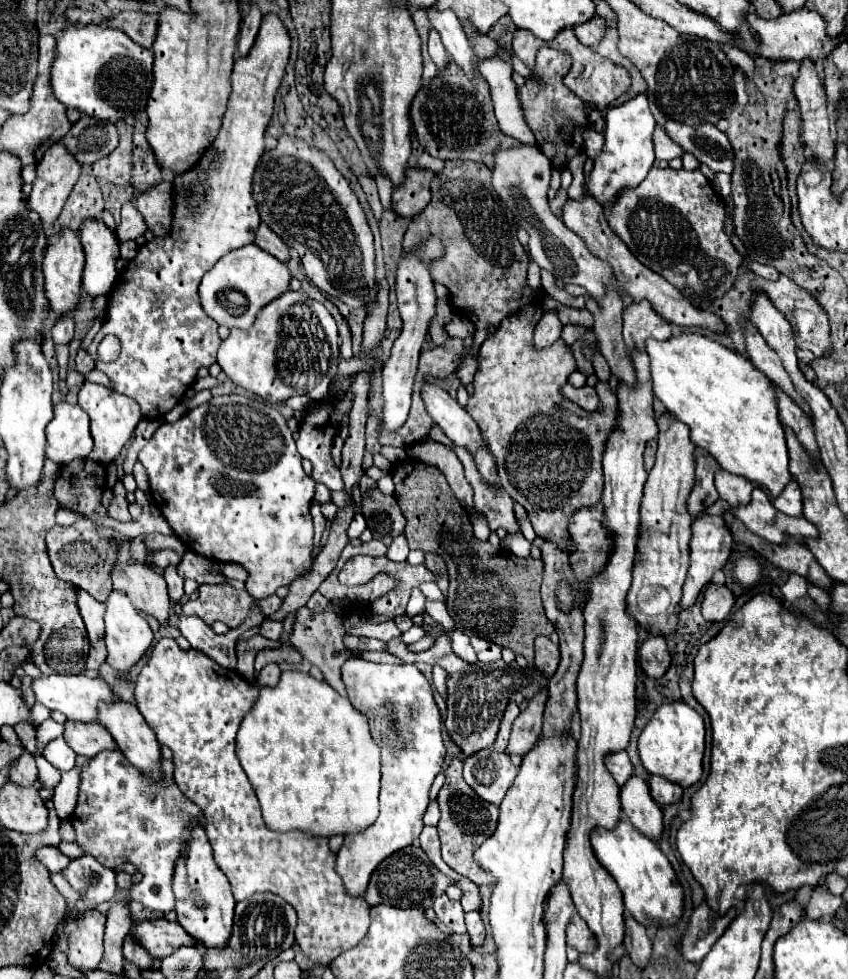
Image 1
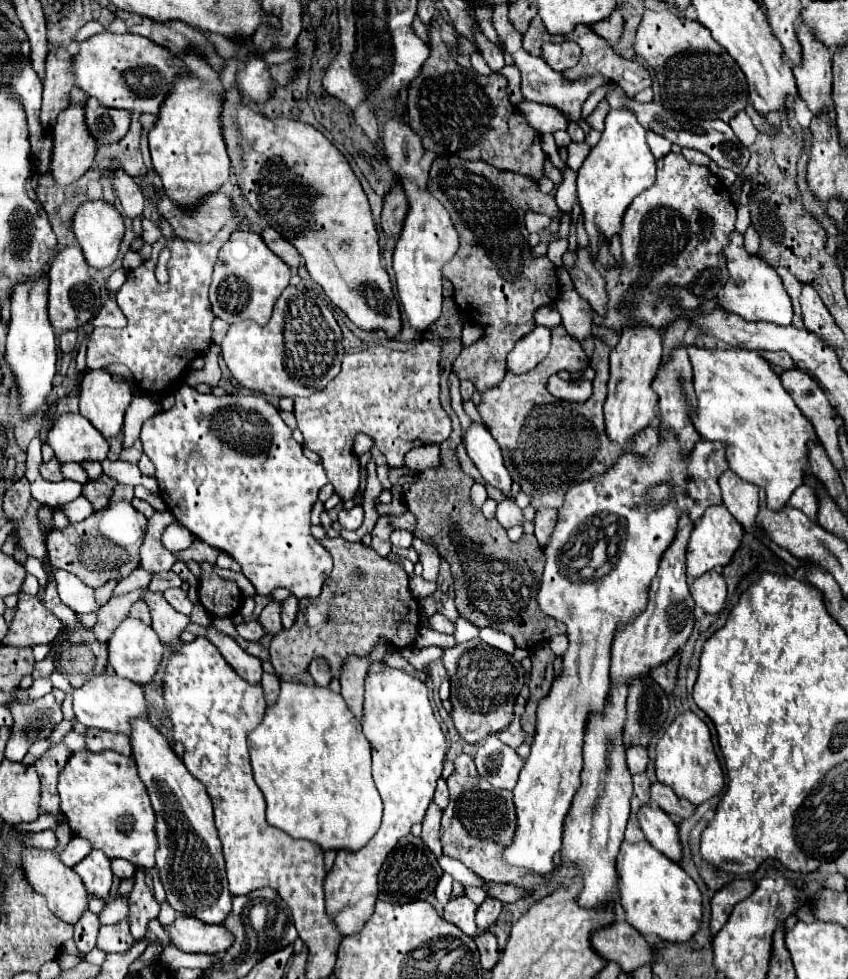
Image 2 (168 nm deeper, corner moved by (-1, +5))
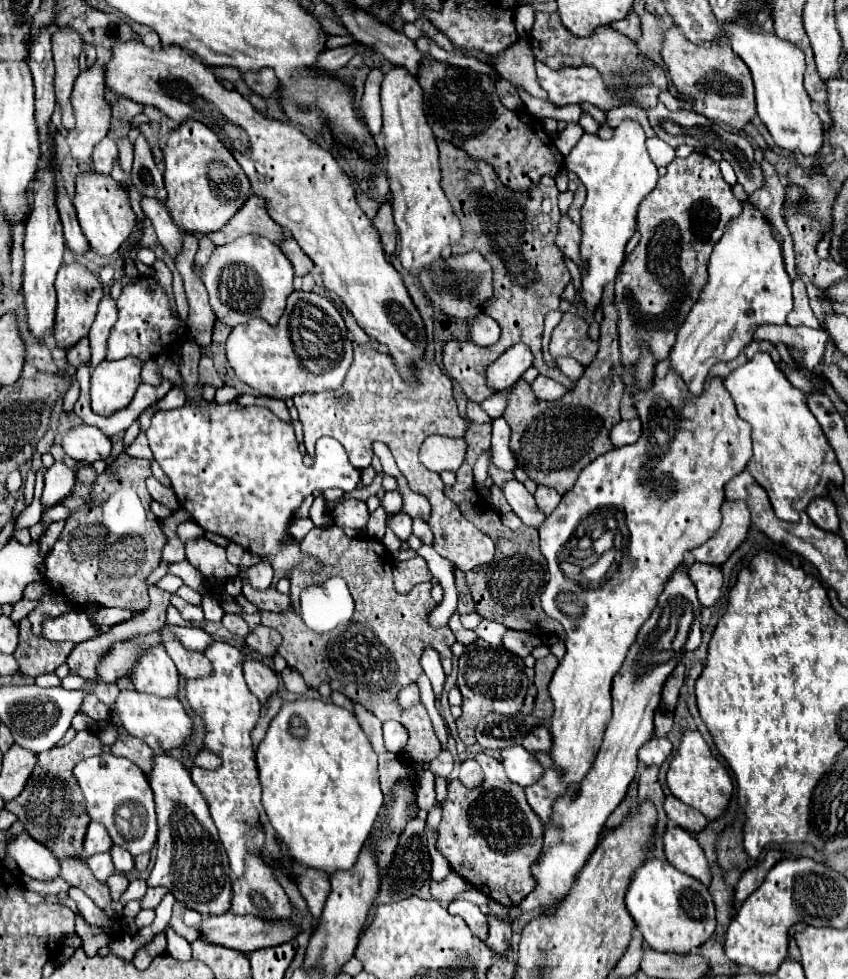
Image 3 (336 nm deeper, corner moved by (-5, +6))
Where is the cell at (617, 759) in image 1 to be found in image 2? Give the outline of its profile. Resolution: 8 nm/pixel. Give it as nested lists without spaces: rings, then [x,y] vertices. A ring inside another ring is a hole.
[[[632,746],[632,748],[628,748],[628,752],[626,752],[626,762],[628,762],[630,774],[640,774],[640,772],[644,772],[646,766],[648,766],[648,762],[650,762],[648,750],[642,748],[642,746]]]

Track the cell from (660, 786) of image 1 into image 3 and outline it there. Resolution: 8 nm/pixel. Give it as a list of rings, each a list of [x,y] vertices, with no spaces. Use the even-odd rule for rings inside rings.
[[[666,795],[666,799],[664,799],[664,811],[666,811],[668,819],[670,819],[674,825],[682,827],[682,829],[690,829],[690,831],[698,833],[698,831],[702,831],[704,825],[706,825],[706,817],[704,817],[702,813],[698,813],[696,809],[684,805],[684,803],[682,803],[678,797],[674,797],[674,795]]]

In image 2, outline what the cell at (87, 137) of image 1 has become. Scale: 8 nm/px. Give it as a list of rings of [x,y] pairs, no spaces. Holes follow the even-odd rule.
[[[96,98],[86,102],[86,124],[98,142],[112,144],[124,138],[130,128],[130,112],[102,106]]]

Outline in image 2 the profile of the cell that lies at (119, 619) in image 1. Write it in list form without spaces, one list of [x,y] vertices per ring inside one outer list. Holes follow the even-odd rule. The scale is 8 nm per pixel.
[[[126,618],[110,636],[108,652],[110,652],[108,660],[120,678],[126,678],[134,684],[150,684],[154,680],[154,674],[156,674],[160,662],[162,662],[164,646],[162,646],[160,638],[156,638],[156,632],[148,624],[144,624],[136,618]]]

